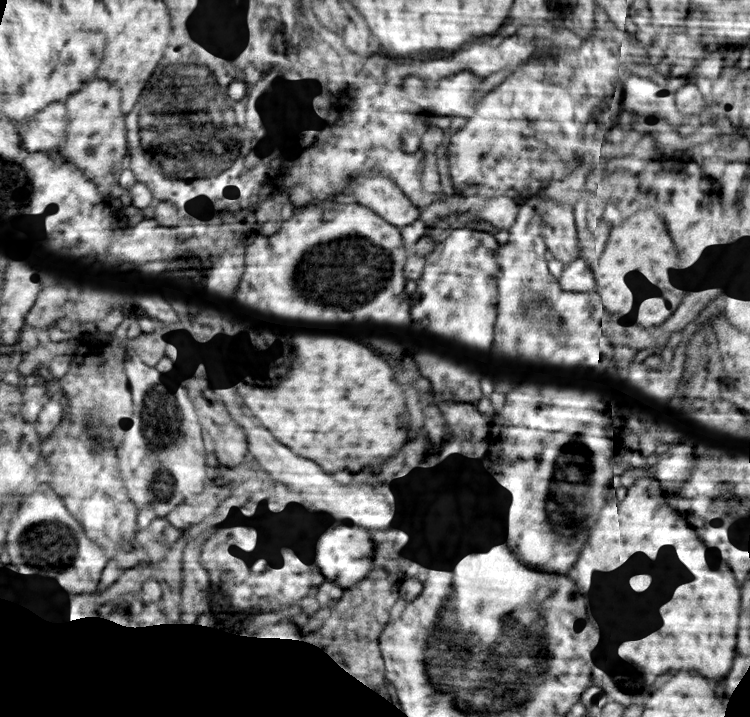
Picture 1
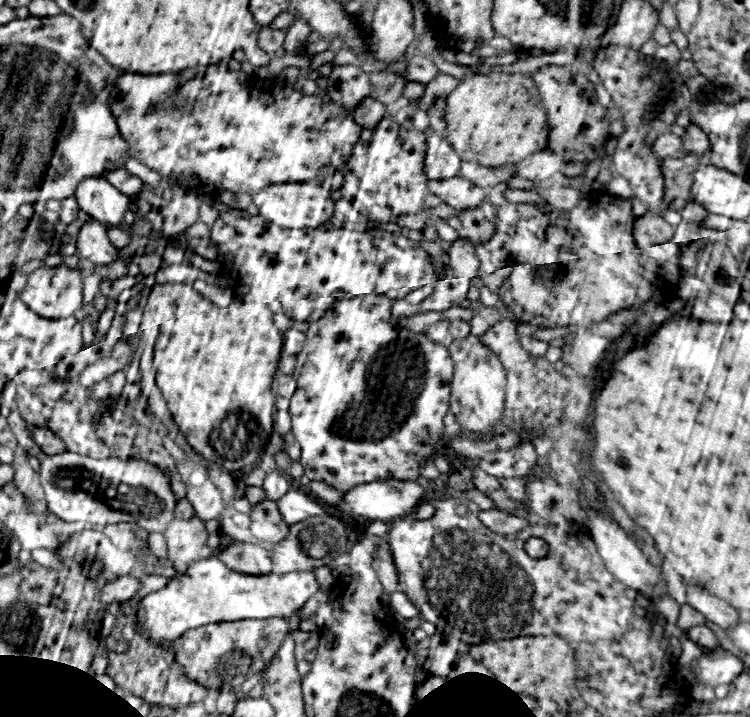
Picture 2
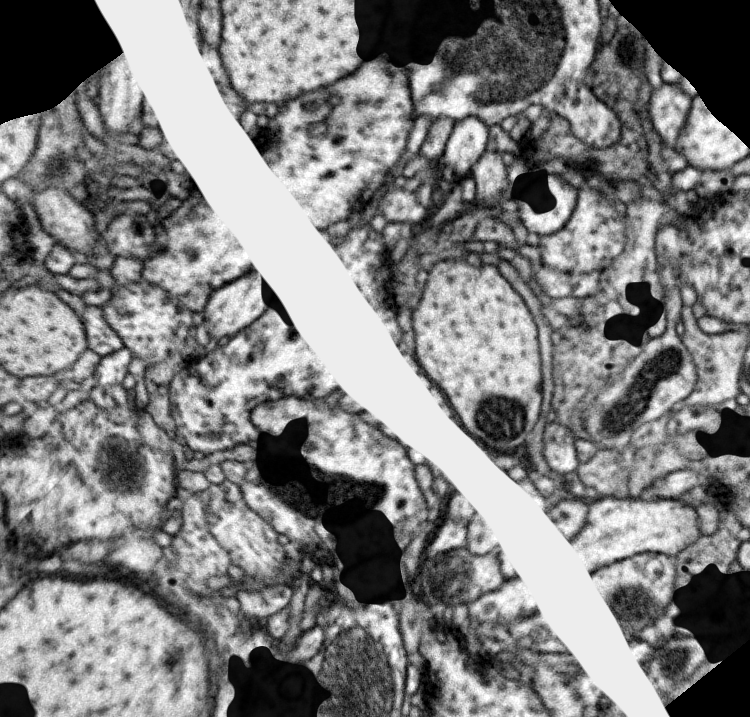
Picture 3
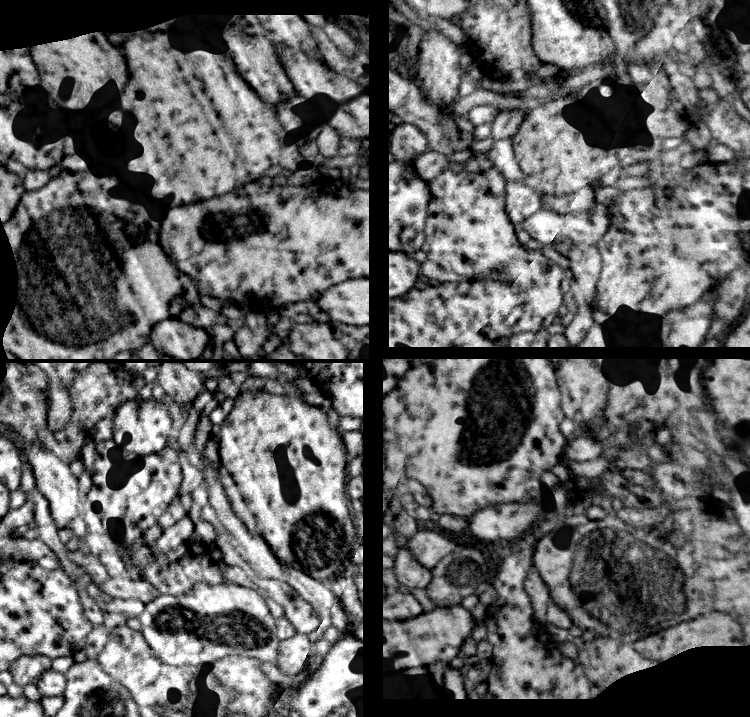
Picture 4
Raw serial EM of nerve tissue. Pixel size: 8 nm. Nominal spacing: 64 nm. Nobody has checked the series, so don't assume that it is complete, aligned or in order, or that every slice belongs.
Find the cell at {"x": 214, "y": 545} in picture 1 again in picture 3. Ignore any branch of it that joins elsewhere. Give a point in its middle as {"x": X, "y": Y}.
{"x": 595, "y": 234}

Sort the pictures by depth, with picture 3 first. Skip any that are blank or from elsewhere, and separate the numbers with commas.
3, 2, 4, 1

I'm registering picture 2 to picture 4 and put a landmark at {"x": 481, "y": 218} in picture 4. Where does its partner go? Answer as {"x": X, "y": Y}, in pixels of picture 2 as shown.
{"x": 399, "y": 171}

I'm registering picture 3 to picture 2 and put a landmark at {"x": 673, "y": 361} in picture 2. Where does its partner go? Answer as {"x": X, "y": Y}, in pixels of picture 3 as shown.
{"x": 62, "y": 614}

